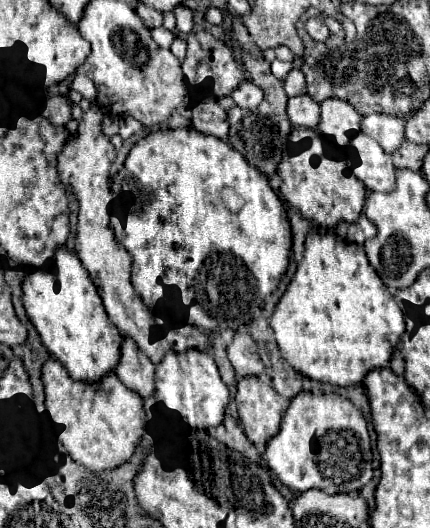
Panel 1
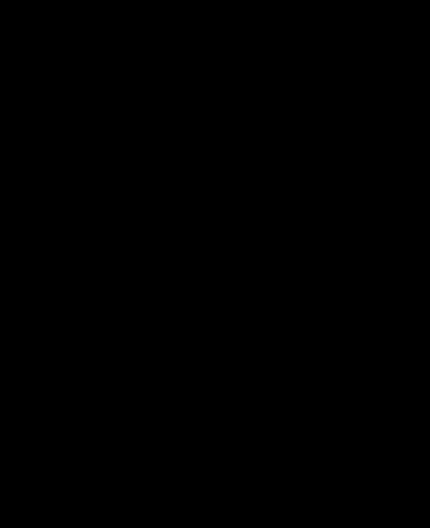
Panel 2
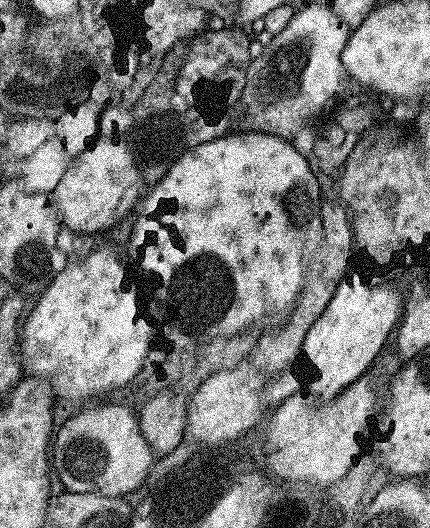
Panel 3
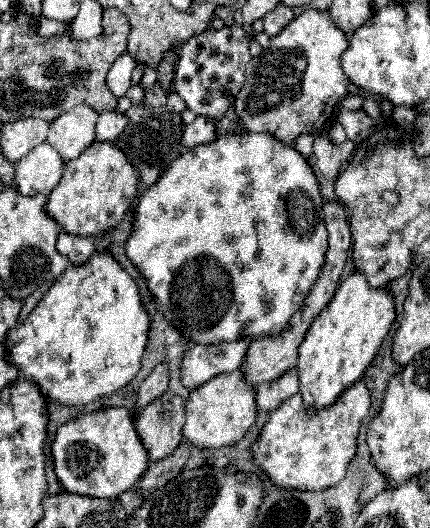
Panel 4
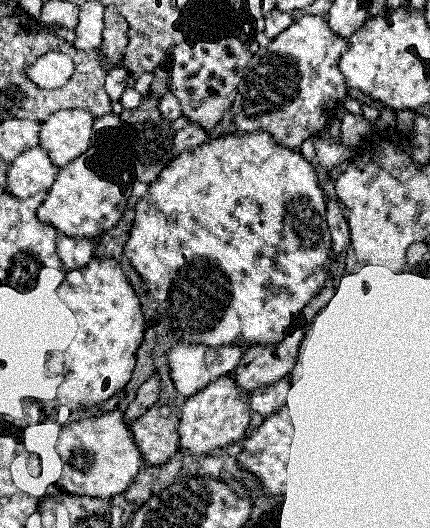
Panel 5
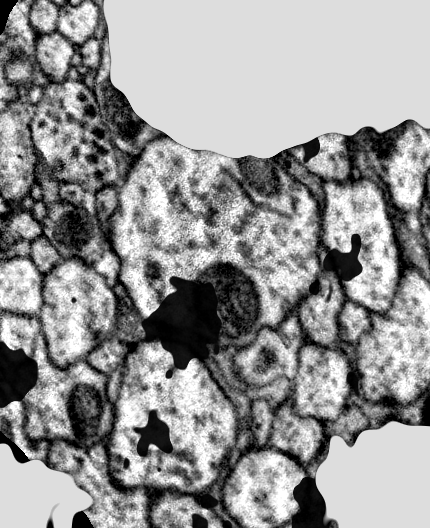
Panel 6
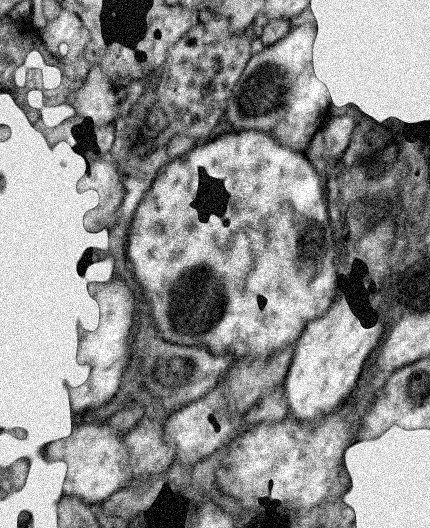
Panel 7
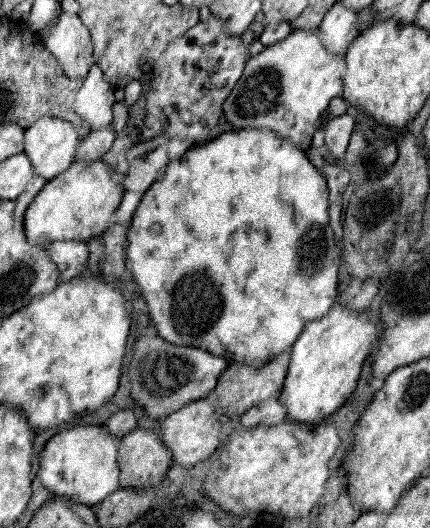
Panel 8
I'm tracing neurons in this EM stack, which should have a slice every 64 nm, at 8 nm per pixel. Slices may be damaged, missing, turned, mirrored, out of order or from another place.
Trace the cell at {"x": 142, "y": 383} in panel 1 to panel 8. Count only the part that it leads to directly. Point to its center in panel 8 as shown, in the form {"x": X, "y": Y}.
{"x": 270, "y": 414}

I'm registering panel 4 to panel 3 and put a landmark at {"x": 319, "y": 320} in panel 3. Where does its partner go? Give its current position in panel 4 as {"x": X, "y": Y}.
{"x": 319, "y": 320}

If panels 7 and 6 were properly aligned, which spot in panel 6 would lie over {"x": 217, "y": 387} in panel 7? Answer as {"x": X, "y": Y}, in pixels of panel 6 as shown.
{"x": 303, "y": 350}

